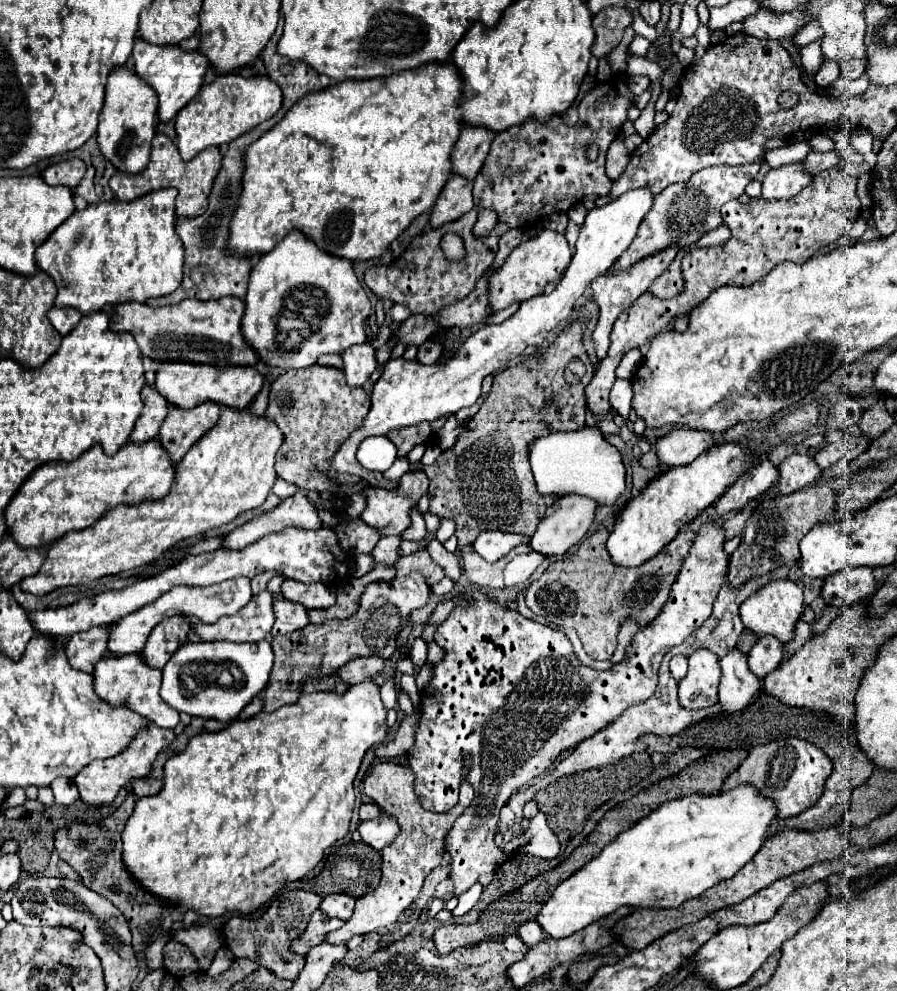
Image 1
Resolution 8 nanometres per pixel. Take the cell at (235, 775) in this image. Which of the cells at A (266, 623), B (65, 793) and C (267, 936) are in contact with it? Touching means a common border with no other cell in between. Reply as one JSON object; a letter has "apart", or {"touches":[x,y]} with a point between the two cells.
{"A":"apart","B":"apart","C":{"touches":[259,910]}}

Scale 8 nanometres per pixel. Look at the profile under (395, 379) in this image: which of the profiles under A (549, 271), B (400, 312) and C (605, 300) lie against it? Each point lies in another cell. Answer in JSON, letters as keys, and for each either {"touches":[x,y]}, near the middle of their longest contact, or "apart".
{"A":{"touches":[531,296]},"B":"apart","C":{"touches":[597,277]}}

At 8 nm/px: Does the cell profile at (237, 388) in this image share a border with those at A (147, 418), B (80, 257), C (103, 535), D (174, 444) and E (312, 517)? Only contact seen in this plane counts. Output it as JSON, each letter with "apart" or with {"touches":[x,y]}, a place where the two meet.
{"A":{"touches":[161,394]},"B":"apart","C":{"touches":[235,406]},"D":{"touches":[195,404]},"E":"apart"}

